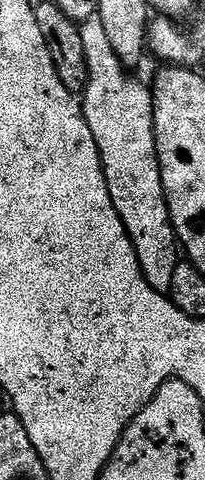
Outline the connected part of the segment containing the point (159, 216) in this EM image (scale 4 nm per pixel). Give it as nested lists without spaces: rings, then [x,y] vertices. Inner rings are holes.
[[[97,16],[82,23],[81,42],[85,44],[88,81],[81,105],[99,145],[99,155],[103,157],[107,187],[124,226],[147,224],[147,263],[143,265],[143,275],[157,293],[167,294],[173,284],[173,272],[181,260],[181,254],[177,249],[171,213],[167,210],[167,197],[155,147],[155,100],[152,87],[148,83],[146,86],[138,82],[121,64],[105,32],[105,24],[101,24]]]

